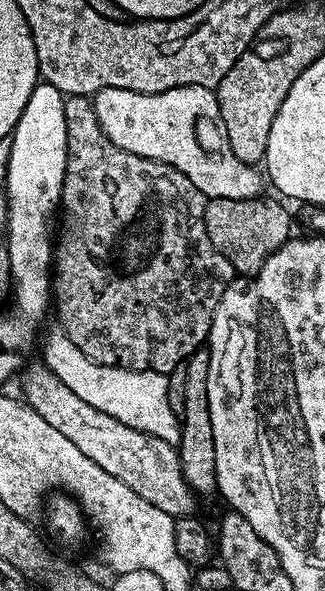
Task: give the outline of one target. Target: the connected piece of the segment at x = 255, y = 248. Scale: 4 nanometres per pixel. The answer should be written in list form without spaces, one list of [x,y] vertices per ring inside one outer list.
[[[267,196],[259,198],[243,198],[242,200],[230,200],[229,198],[213,198],[206,204],[206,232],[210,236],[210,244],[214,244],[214,248],[218,248],[218,252],[222,252],[222,256],[226,256],[226,260],[230,260],[233,271],[240,276],[255,276],[260,271],[262,264],[266,264],[266,260],[275,250],[282,248],[282,244],[286,244],[289,238],[293,237],[292,218],[294,222],[294,214],[283,206],[285,203],[271,202]]]

